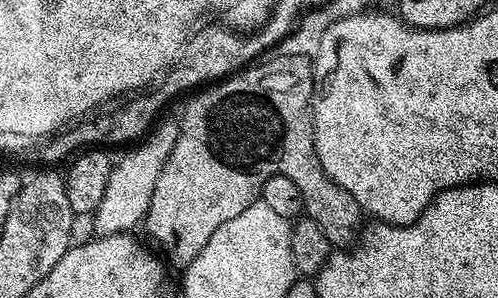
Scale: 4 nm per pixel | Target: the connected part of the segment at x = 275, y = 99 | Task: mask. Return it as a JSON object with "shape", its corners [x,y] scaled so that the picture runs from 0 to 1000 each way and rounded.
{"shape":[[[562,178],[554,195],[530,205],[534,201],[484,228],[442,275],[396,309],[390,319],[394,326],[371,352],[369,389],[359,389],[357,473],[349,473],[349,500],[333,554],[325,554],[325,581],[317,581],[309,661],[301,661],[297,718],[285,752],[287,772],[297,772],[299,795],[321,826],[319,852],[357,903],[378,896],[398,849],[406,846],[430,775],[520,671],[526,621],[534,621],[542,594],[560,587],[582,594],[582,607],[598,621],[610,664],[608,718],[629,735],[647,782],[655,782],[661,815],[705,819],[725,772],[727,711],[719,674],[711,674],[695,634],[681,628],[645,567],[635,523],[627,443],[633,228],[624,195],[616,185]]]}

